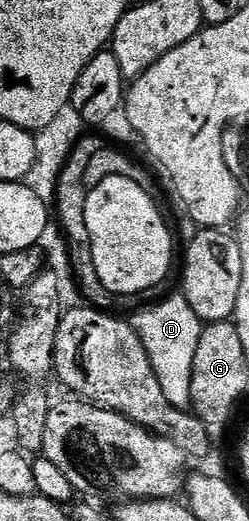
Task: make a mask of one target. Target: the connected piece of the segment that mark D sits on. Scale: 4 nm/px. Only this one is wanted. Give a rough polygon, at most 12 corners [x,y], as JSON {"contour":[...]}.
{"contour":[[183,295],[133,327],[173,406],[190,409],[204,321]]}

